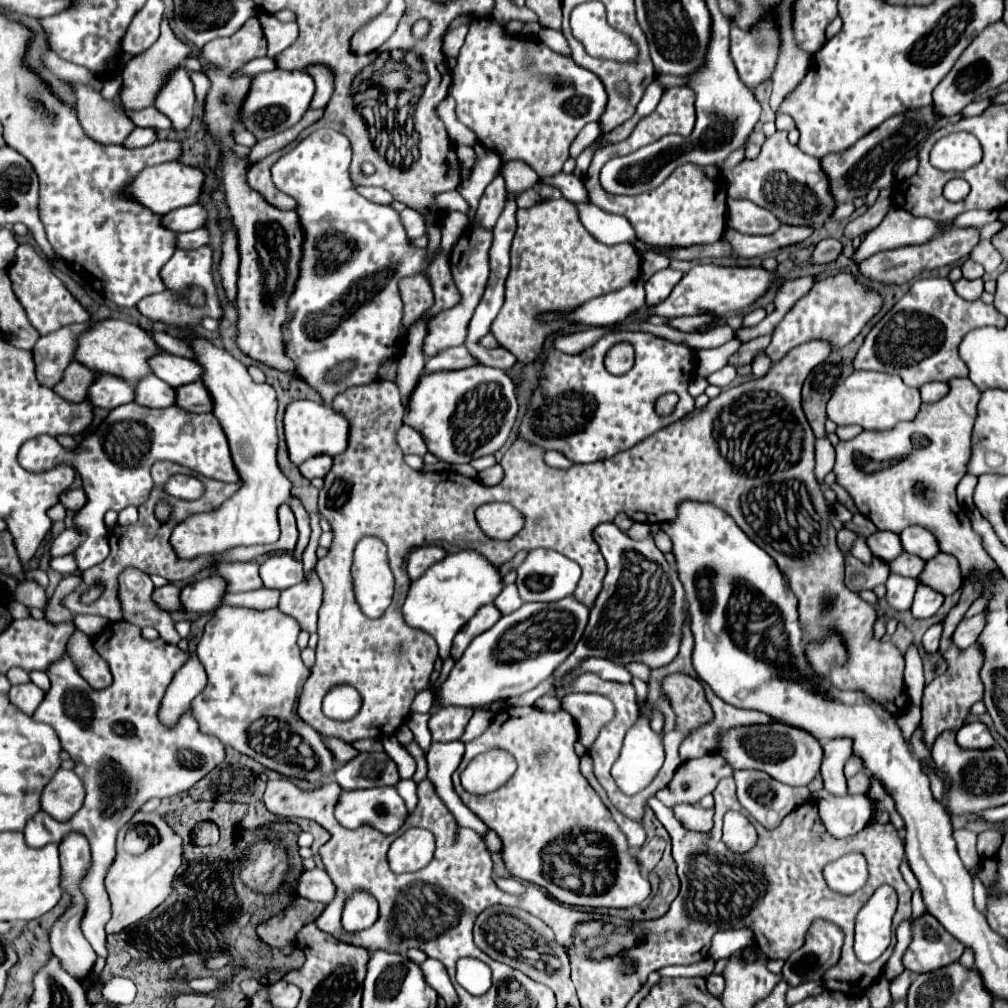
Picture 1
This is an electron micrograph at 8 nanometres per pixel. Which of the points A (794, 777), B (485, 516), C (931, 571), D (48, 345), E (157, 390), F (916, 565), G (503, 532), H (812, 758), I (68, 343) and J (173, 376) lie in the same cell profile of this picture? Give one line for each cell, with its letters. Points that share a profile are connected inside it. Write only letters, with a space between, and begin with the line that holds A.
A H
B G
C
D I
E
F
J

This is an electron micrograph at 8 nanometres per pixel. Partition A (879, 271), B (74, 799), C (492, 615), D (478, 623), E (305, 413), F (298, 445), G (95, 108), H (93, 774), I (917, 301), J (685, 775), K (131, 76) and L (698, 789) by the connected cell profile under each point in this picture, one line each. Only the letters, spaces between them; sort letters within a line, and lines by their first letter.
A
B
C D
E F
G
H
I
J L
K

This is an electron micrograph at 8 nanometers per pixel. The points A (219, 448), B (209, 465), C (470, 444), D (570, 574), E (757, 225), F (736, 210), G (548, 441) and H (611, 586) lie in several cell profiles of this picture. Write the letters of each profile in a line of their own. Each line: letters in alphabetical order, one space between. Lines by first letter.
A B
C
D
E F
G
H

